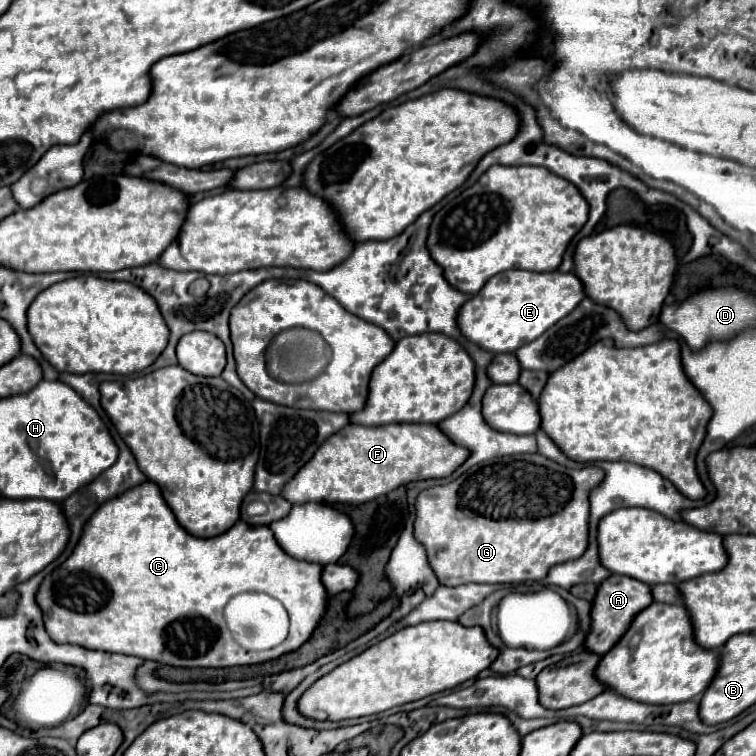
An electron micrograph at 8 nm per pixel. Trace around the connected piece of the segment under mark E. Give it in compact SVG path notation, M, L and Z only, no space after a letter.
M506 270L504 274L490 278L486 286L460 308L458 324L464 336L484 350L516 352L570 314L584 298L584 286L574 272Z

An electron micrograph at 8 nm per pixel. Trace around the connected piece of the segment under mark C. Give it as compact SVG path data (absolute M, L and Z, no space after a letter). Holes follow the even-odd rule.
M144 482L108 500L94 512L72 556L46 576L36 598L44 612L46 630L58 644L66 642L90 650L130 654L168 666L226 668L280 658L298 650L312 636L328 606L322 568L322 564L288 556L268 526L250 526L240 520L220 536L196 538L178 524L162 498L160 486L156 482ZM240 592L264 592L284 604L290 616L290 634L282 644L264 652L252 652L244 650L232 638L224 620L224 606Z

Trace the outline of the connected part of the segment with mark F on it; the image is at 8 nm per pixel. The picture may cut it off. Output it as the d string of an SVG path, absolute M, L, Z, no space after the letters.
M348 424L346 428L342 428L342 432L330 436L326 444L322 444L322 448L318 448L312 460L304 464L304 468L294 476L294 480L290 480L290 484L286 484L282 496L292 504L304 504L310 500L326 504L334 502L364 504L414 480L450 476L458 466L462 466L468 460L468 456L470 450L454 444L436 424L386 424L386 426Z

